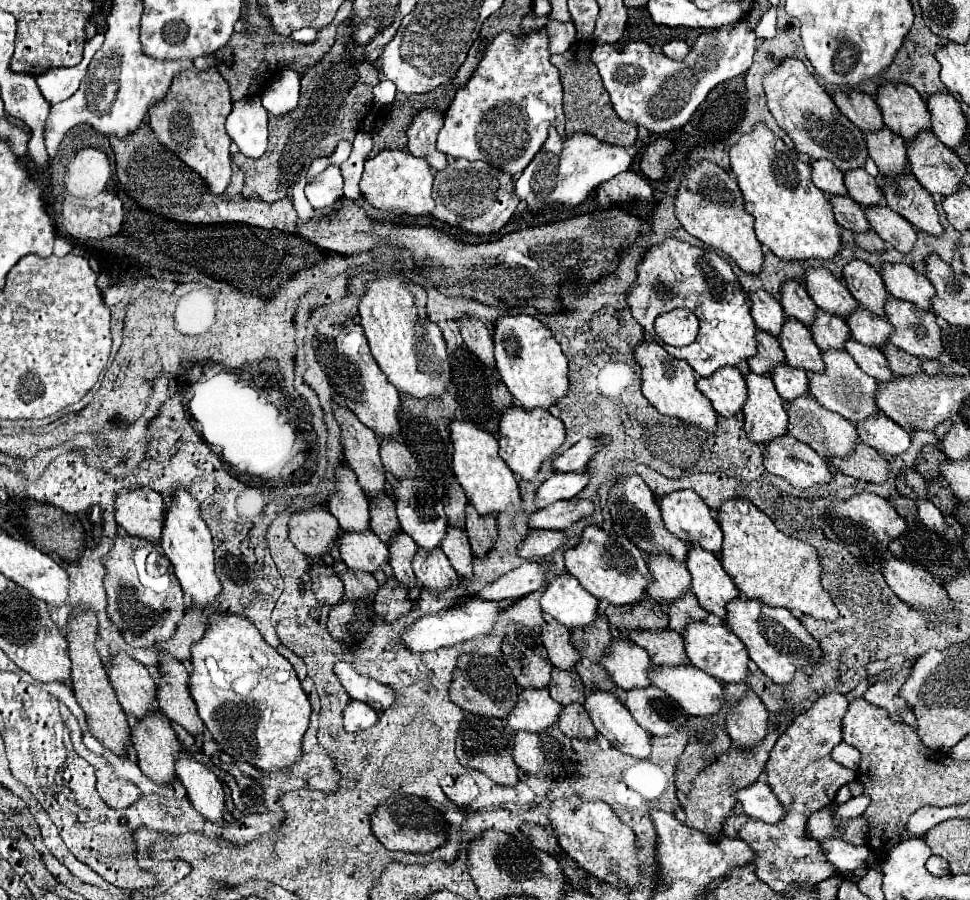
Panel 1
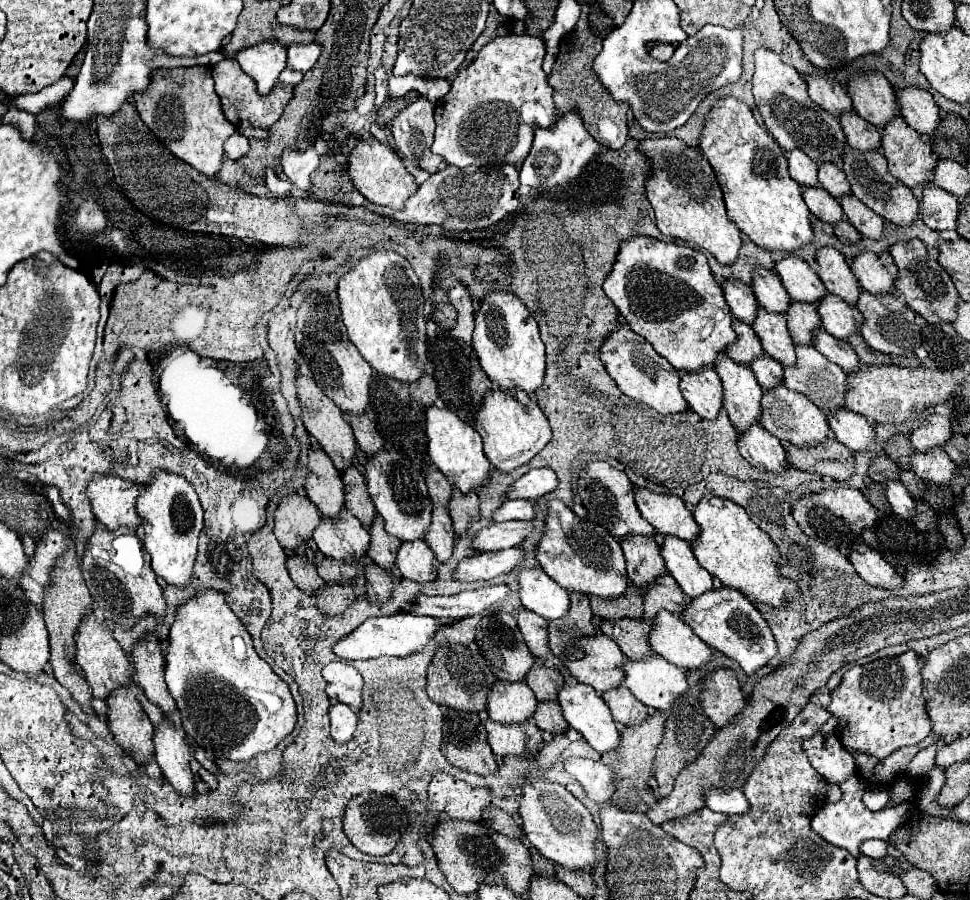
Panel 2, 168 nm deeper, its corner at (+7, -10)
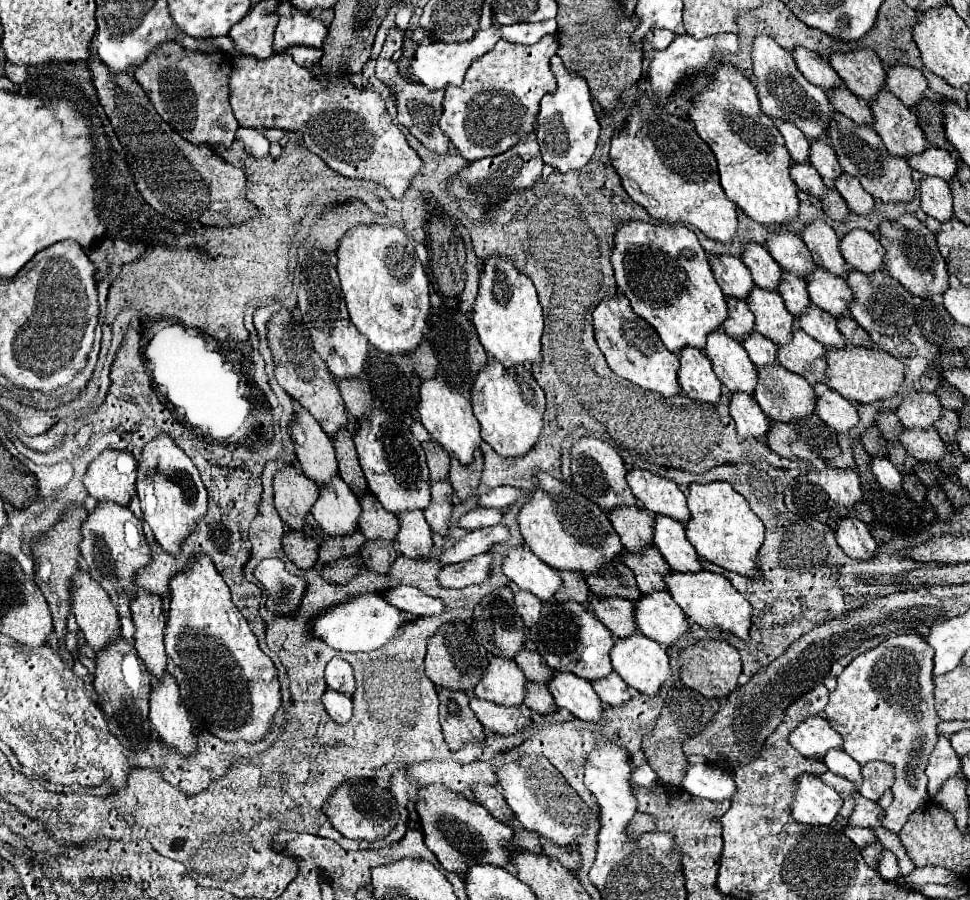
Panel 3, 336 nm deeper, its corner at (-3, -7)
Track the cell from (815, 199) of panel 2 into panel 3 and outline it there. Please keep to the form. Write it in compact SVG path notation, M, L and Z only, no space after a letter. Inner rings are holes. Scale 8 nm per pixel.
M793 163L791 167L791 177L795 179L797 187L801 191L805 191L807 195L813 195L817 199L823 199L825 193L827 193L827 185L823 183L823 179L819 177L817 169L813 165L799 165L799 163Z

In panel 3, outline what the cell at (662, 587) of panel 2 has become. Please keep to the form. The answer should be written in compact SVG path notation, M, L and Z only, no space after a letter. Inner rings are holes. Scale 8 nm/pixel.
M651 547L639 555L623 551L623 563L635 573L637 587L641 593L667 591L667 583L663 581L663 577L671 573L671 567L657 549Z

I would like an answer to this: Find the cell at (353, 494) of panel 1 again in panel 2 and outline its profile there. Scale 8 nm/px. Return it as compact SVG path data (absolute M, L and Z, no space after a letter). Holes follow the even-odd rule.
M317 444L309 448L307 472L305 492L309 500L319 508L321 514L337 516L345 508L341 474Z

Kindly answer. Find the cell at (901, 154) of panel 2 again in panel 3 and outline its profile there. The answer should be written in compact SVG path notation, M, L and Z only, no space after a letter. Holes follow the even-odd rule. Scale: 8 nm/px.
M881 91L871 103L871 109L875 115L873 129L895 157L907 159L929 147L927 139L923 137L923 129L919 129L915 113L905 107L891 91Z

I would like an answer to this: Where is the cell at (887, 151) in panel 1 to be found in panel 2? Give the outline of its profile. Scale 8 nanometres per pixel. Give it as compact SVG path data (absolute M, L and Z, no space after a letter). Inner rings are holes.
M843 112L839 116L841 128L845 128L847 142L857 150L877 150L881 144L879 128L873 128L867 120L863 120L857 112Z

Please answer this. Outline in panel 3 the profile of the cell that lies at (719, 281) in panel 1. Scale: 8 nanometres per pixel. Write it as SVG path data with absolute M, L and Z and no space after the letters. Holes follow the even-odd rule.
M629 221L619 225L615 233L615 253L611 255L611 263L619 291L629 299L633 311L657 331L663 345L671 353L679 355L685 347L703 349L707 335L719 329L723 319L727 319L727 299L713 277L707 253L703 251L697 235L683 225L671 227L665 223L653 225L643 221Z

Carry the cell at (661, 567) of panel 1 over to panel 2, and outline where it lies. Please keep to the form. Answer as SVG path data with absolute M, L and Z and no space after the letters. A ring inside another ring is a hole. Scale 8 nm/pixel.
M629 534L621 538L621 548L627 562L627 576L631 576L633 584L639 588L645 588L657 576L667 572L659 554L659 544L649 536Z

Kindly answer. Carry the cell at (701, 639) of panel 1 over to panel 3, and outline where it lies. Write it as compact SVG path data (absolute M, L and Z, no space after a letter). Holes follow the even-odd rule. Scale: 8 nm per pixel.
M667 591L643 595L635 603L635 623L643 635L663 647L673 647L681 639L691 639L691 627L685 613Z

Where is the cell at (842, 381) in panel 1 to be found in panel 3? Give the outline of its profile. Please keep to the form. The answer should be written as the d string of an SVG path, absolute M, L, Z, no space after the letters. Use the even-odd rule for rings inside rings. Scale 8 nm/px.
M795 329L793 341L789 345L779 345L779 365L791 373L801 375L807 383L827 383L827 349L809 337L803 329Z

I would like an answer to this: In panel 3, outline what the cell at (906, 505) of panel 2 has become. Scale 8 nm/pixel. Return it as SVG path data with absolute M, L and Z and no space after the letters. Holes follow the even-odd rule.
M873 457L871 459L871 471L875 473L879 485L887 491L903 491L903 475L893 467L893 463L885 457Z

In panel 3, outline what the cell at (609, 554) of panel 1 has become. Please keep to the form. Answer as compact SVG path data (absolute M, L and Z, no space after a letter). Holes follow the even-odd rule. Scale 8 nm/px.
M539 473L539 489L535 491L533 499L521 509L519 513L519 527L521 535L525 539L525 545L547 565L551 565L557 571L577 571L577 573L599 573L605 565L613 563L621 557L623 545L619 535L615 533L609 517L591 501L587 501L581 493L575 489L569 489L559 479L553 479L547 473Z

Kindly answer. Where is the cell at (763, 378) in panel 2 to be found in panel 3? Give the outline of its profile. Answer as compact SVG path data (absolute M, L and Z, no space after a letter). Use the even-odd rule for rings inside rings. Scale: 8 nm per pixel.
M759 333L749 335L743 341L743 347L749 353L751 361L755 363L755 367L765 367L765 365L777 363L777 345L773 341L769 341L767 337L761 337Z

